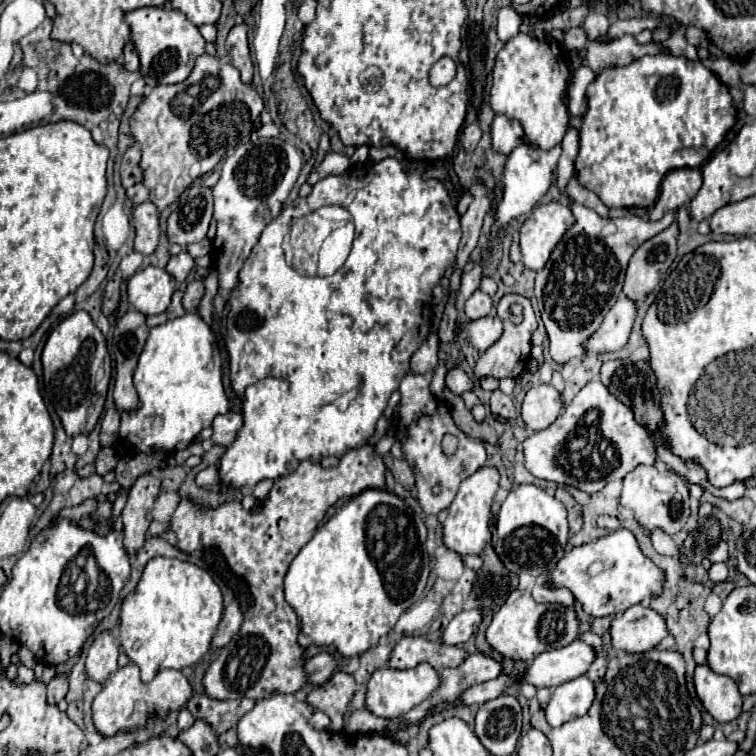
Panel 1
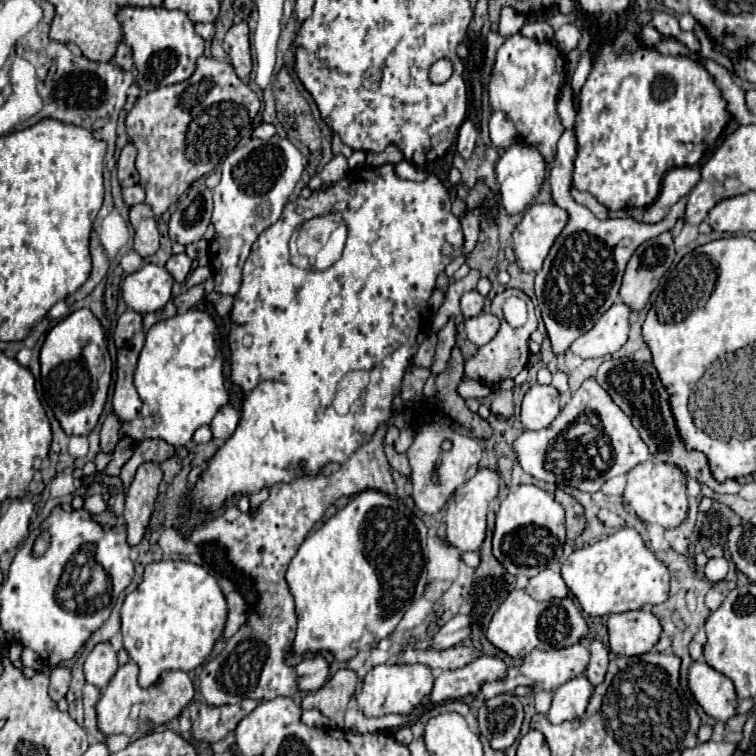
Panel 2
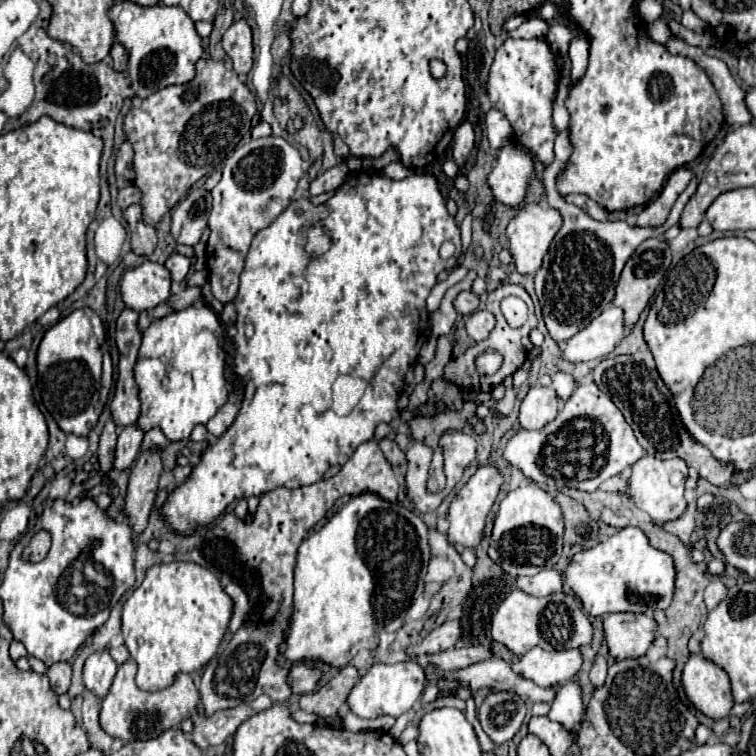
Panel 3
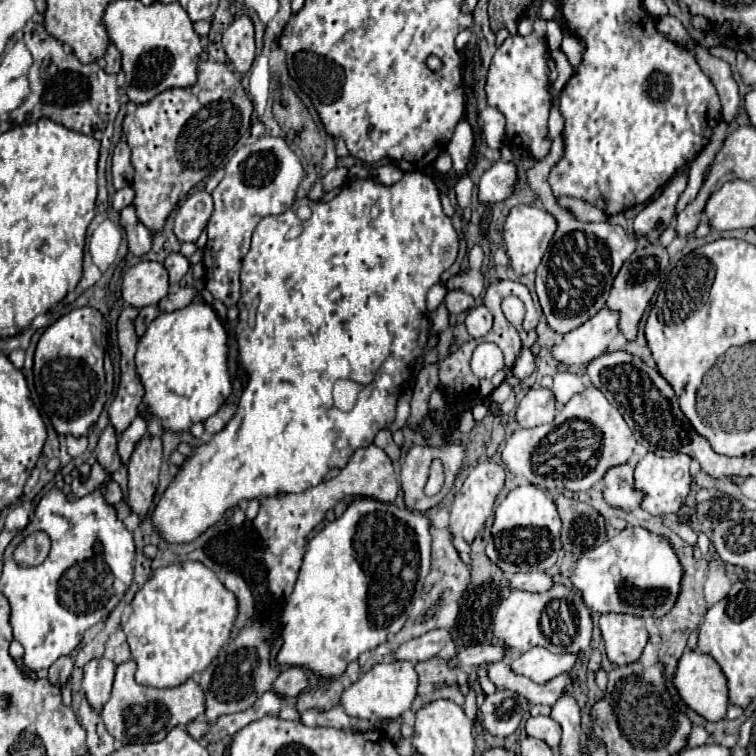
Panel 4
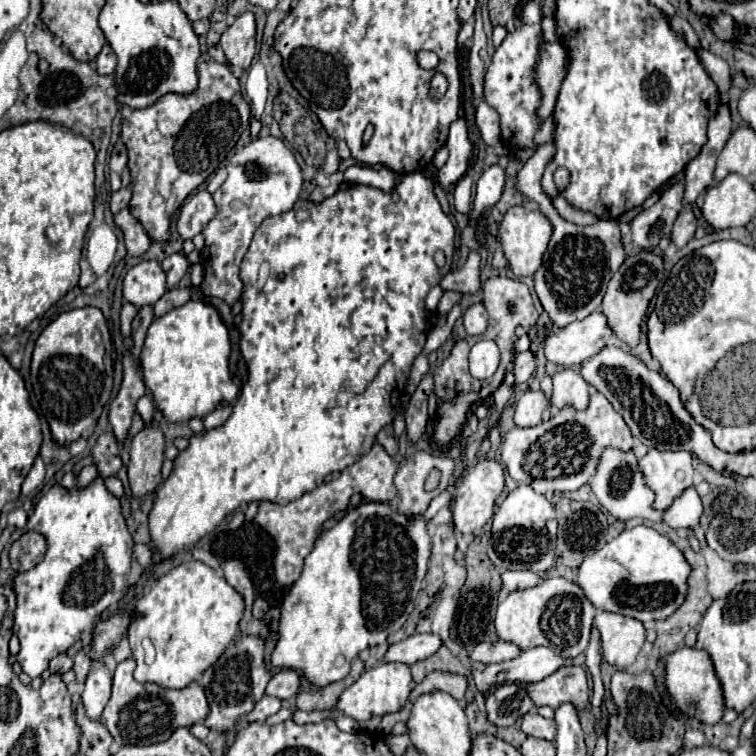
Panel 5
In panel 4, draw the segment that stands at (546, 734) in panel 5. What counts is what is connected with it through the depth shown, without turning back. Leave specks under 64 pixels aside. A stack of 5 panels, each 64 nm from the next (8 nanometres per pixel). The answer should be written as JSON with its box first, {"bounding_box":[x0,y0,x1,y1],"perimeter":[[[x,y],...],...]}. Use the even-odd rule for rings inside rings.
{"bounding_box":[526,716,560,752],"perimeter":[[[530,716],[526,720],[526,734],[544,740],[554,752],[558,752],[560,724],[556,724],[550,716]]]}

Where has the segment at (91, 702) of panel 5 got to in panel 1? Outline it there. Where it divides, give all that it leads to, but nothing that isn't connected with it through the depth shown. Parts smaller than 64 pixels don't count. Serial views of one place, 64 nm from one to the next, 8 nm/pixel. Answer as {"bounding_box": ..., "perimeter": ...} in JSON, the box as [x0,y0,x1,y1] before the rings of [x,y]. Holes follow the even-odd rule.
{"bounding_box":[86,632,118,682],"perimeter":[[[102,632],[96,636],[94,644],[88,650],[86,658],[86,674],[94,682],[104,682],[112,672],[118,670],[118,646],[110,632]]]}

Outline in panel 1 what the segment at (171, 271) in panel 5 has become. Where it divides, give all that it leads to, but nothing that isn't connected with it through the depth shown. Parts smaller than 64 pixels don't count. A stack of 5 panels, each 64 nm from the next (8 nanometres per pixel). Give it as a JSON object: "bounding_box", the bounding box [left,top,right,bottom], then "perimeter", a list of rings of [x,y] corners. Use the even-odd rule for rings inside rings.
{"bounding_box":[166,250,194,282],"perimeter":[[[182,250],[178,256],[172,256],[170,262],[166,264],[166,272],[172,274],[178,282],[184,282],[192,272],[192,268],[194,268],[194,260],[186,250]]]}

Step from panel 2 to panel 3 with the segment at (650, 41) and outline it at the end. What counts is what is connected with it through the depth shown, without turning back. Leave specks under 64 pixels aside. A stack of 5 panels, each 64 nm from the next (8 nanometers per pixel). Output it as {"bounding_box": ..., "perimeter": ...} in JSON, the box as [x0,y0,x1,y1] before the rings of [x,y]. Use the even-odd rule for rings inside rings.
{"bounding_box":[648,18,674,42],"perimeter":[[[662,18],[662,20],[656,20],[656,22],[652,22],[650,26],[648,26],[648,34],[652,36],[652,40],[656,40],[656,42],[668,42],[670,38],[674,38],[674,34],[672,34],[672,30],[668,28],[668,24],[666,24],[666,20]]]}

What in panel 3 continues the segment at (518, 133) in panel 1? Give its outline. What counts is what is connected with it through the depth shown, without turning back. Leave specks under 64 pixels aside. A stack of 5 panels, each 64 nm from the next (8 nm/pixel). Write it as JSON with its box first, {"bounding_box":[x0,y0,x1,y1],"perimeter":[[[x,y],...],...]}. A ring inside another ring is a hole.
{"bounding_box":[484,108,512,150],"perimeter":[[[496,108],[486,112],[484,126],[486,126],[488,142],[490,142],[490,146],[494,150],[500,150],[506,144],[506,140],[512,136],[512,126],[508,124],[506,116],[500,110],[496,110]]]}

